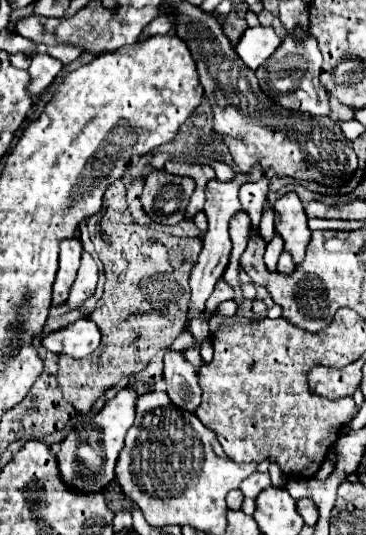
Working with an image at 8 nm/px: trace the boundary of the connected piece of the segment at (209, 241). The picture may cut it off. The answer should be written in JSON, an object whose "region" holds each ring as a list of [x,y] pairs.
{"region":[[[255,166],[251,168],[249,174],[241,174],[241,172],[235,172],[235,178],[231,182],[221,182],[217,178],[209,180],[207,182],[207,202],[203,206],[203,212],[207,214],[209,218],[209,230],[207,234],[203,236],[203,248],[199,252],[199,258],[195,262],[195,266],[191,268],[191,274],[189,274],[189,286],[191,286],[191,300],[189,300],[189,320],[197,318],[203,310],[205,310],[205,300],[211,296],[217,280],[223,276],[225,268],[227,268],[227,262],[229,262],[229,252],[231,252],[231,240],[229,240],[229,222],[231,222],[231,216],[235,216],[235,212],[239,212],[241,204],[239,204],[239,198],[237,198],[237,192],[241,188],[241,184],[245,182],[255,182],[263,176],[263,168]]]}

